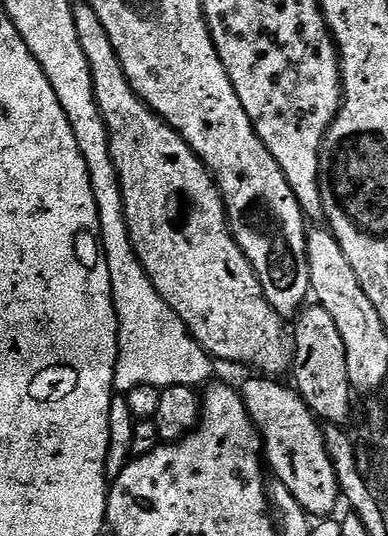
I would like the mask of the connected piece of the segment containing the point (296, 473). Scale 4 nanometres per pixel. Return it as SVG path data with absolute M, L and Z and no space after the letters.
M275 378L255 379L259 380L247 380L241 384L241 395L259 434L266 467L275 471L276 478L291 495L288 497L308 514L315 518L330 517L341 497L333 462L329 462L329 454L325 450L320 421L294 387L287 385L286 388Z

